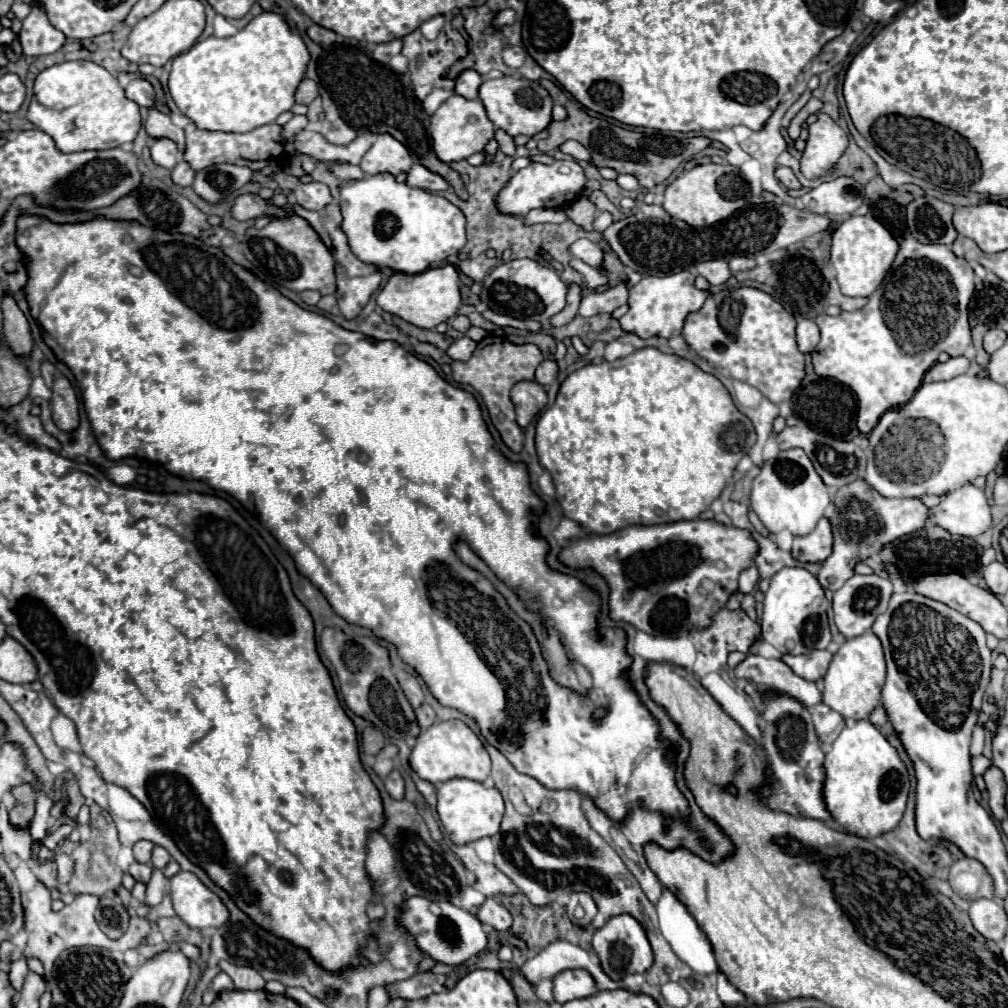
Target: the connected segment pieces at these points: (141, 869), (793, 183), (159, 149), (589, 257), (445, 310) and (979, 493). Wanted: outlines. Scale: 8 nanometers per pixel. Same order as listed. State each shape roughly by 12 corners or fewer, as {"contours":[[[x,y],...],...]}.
{"contours":[[[132,863],[128,873],[140,883],[148,883],[152,867]],[[776,167],[774,175],[784,187],[800,189],[790,167]],[[168,139],[150,141],[152,161],[174,169],[182,159],[176,143]],[[578,239],[570,253],[596,271],[608,277],[602,265],[602,249],[588,241]],[[454,265],[394,273],[378,305],[434,329],[458,313]],[[966,485],[930,507],[928,523],[976,537],[992,527],[982,489]]]}

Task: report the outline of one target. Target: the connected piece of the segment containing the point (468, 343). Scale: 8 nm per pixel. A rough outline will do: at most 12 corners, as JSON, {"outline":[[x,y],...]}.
{"outline":[[468,337],[454,341],[446,353],[452,361],[468,361],[476,343]]}

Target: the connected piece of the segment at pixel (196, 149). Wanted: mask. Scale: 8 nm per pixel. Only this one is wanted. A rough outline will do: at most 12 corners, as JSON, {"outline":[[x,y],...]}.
{"outline":[[262,125],[250,133],[212,133],[184,127],[184,161],[202,171],[234,163],[254,171],[252,183],[284,167],[284,127]]}

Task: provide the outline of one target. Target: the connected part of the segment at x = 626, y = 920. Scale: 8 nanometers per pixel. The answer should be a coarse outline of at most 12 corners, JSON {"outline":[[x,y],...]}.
{"outline":[[628,913],[594,933],[604,973],[624,979],[654,963],[644,927]]}

